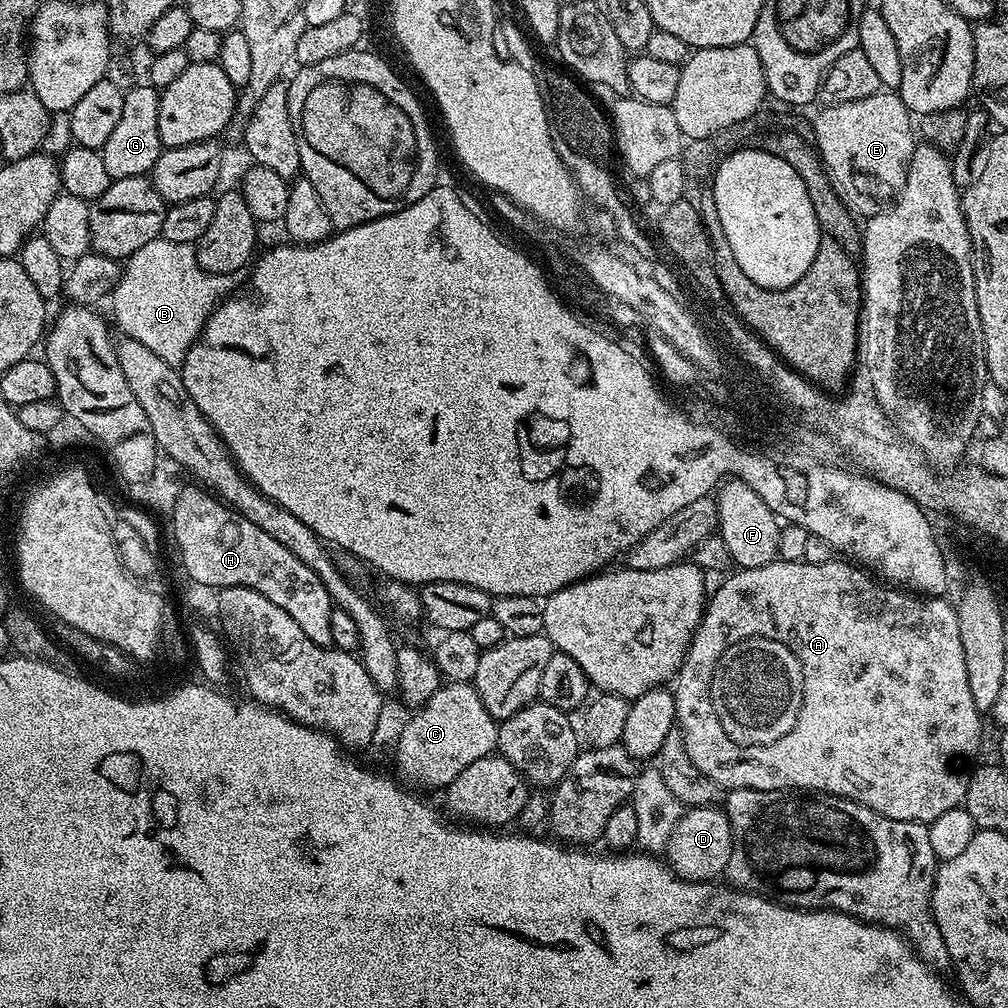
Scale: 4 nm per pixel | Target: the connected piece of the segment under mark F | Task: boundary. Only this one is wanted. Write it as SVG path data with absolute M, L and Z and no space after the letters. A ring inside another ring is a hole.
M739 478L725 479L715 493L716 522L718 535L726 542L726 550L730 550L732 564L737 569L766 566L777 559L778 538L781 521L770 506L766 506L763 496Z

